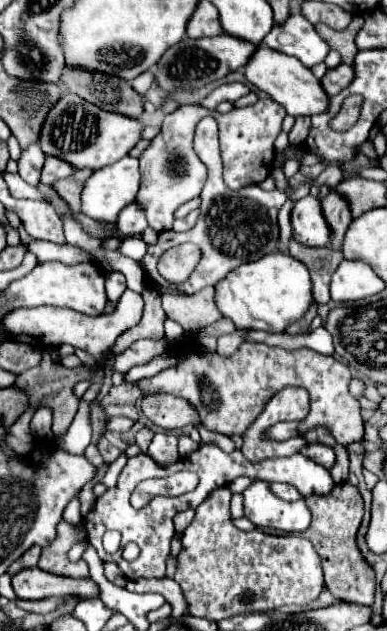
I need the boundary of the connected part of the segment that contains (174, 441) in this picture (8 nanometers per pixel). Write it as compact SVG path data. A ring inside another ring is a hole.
M157 433L149 445L149 457L159 465L169 465L179 460L178 438L167 433Z

